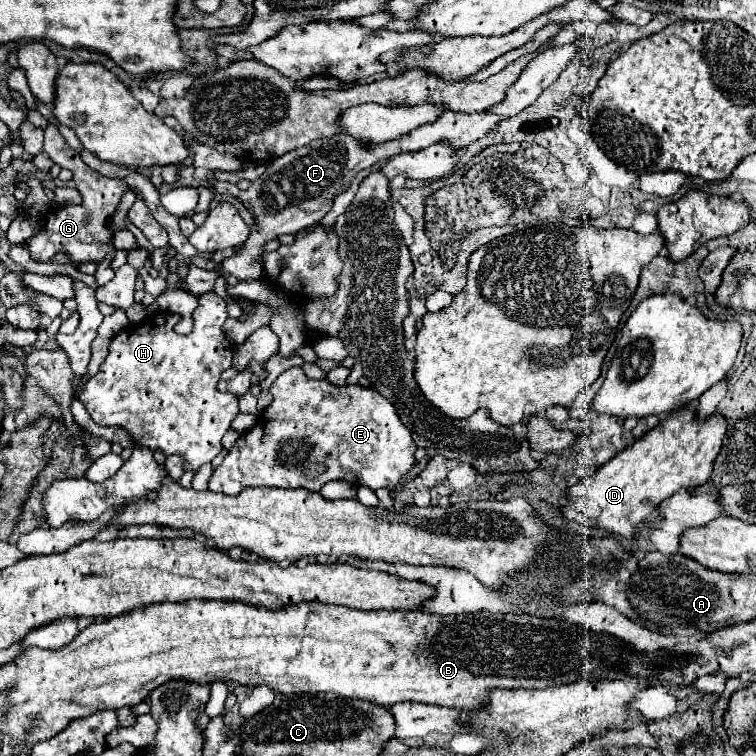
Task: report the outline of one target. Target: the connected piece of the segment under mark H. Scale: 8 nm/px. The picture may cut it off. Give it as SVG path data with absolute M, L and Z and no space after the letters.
M209 292L209 294L205 294L205 296L199 298L199 304L197 304L197 308L195 308L195 312L193 312L193 332L191 332L191 334L185 334L185 336L183 336L183 334L177 334L177 332L175 332L175 324L181 320L179 314L173 314L173 312L153 312L153 314L149 314L143 322L121 330L121 332L111 340L111 344L109 344L109 354L107 354L105 362L99 366L99 372L97 372L93 378L89 378L89 382L85 384L83 392L79 394L79 400L85 404L87 412L91 414L91 418L95 420L95 423L101 426L119 426L119 428L125 428L125 430L131 434L131 438L133 438L135 443L140 444L143 441L145 448L149 448L151 452L157 452L157 450L159 450L159 452L163 452L165 456L177 454L177 456L181 456L181 458L185 460L185 464L183 464L185 470L197 472L203 464L211 462L211 460L221 452L221 448L223 448L223 446L221 446L221 438L223 438L223 434L229 430L233 418L239 414L237 398L227 396L227 394L223 394L223 392L217 390L217 382L219 382L221 374L223 374L227 368L233 366L233 364L231 364L231 360L233 360L233 344L231 344L231 342L225 338L225 334L223 334L223 322L225 322L227 318L229 318L229 314L227 314L227 302L225 302L221 296L217 296L215 292Z

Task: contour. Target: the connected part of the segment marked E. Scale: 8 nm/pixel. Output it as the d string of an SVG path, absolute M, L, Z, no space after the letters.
M289 368L289 370L285 370L283 374L279 374L279 378L271 384L271 394L273 394L275 398L273 398L271 406L261 414L261 416L267 416L267 420L261 418L261 420L255 424L253 430L249 430L249 432L245 432L245 434L241 434L241 436L237 438L235 446L227 452L225 460L221 462L221 466L215 468L215 472L213 472L211 480L209 480L209 490L213 490L213 492L237 494L237 492L241 492L241 490L245 490L245 488L257 488L257 486L277 486L277 488L299 488L299 486L301 486L301 488L309 488L311 492L319 492L319 490L323 488L323 484L327 484L329 480L341 479L351 482L354 486L369 486L371 490L377 490L377 488L395 490L395 486L399 484L401 476L413 468L417 444L413 442L411 432L401 424L401 420L399 420L399 416L397 416L397 412L395 412L395 406L393 406L387 398L383 398L381 394L377 394L373 388L363 388L363 386L359 386L359 384L357 384L357 386L349 386L349 384L347 384L347 388L345 388L345 386L335 386L335 384L331 384L331 382L327 382L327 380L311 380L311 378L307 378L305 372L303 372L301 368Z

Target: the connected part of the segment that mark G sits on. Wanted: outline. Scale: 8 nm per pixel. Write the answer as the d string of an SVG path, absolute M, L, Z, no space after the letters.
M95 170L93 172L93 186L101 186L93 192L93 198L85 198L83 204L79 206L61 206L61 208L53 208L47 218L45 218L45 226L41 228L39 234L31 236L25 246L31 252L31 258L37 262L49 262L57 252L65 250L73 256L73 262L101 262L109 250L113 250L113 236L111 230L107 228L107 222L111 218L111 214L115 212L121 196L129 190L129 186L125 184L125 180L117 180L117 178L107 178L101 176Z

